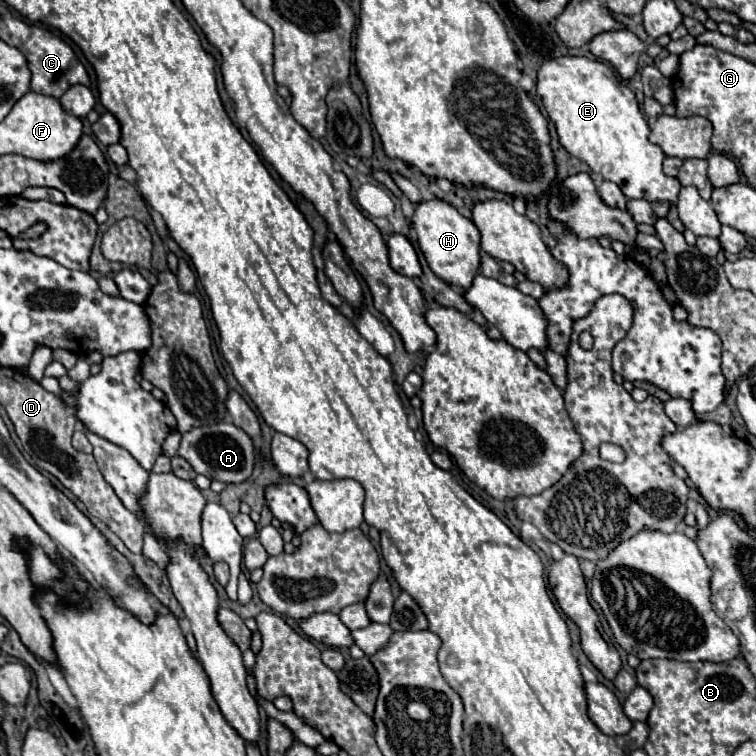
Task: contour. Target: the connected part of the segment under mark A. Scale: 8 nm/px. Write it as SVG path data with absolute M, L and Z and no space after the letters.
M219 422L185 432L181 438L179 456L183 456L197 474L205 474L211 480L223 480L227 484L247 480L255 466L255 448L251 438L241 428L235 428L235 424L231 422Z

